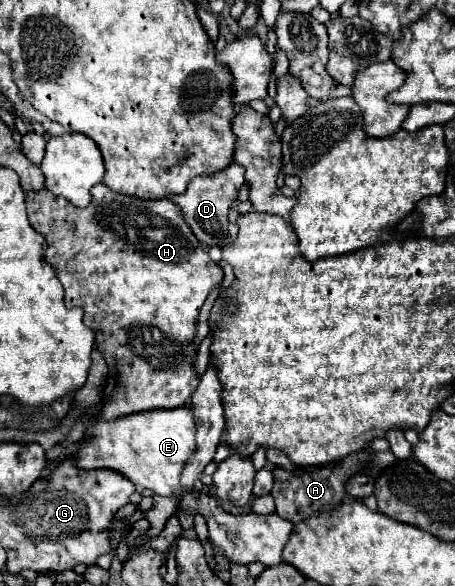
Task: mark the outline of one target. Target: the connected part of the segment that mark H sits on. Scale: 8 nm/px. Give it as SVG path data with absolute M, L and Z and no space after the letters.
M99 183L93 187L93 199L89 203L89 207L79 209L73 207L73 203L69 203L67 199L57 199L51 191L43 189L39 193L27 195L27 213L29 213L29 221L31 225L45 237L47 241L47 251L45 251L45 259L47 263L57 269L57 277L65 287L65 305L67 307L81 307L85 311L85 325L91 327L97 333L97 349L103 353L107 365L109 365L109 373L107 373L107 385L105 385L105 393L103 393L103 411L101 415L97 415L97 419L101 421L113 421L113 419L121 419L125 415L133 415L133 413L143 413L143 411L153 411L153 409L175 409L175 407L183 407L193 391L199 385L199 375L195 371L195 361L197 361L197 349L193 347L193 339L197 335L197 317L201 311L201 305L205 303L207 295L211 293L213 287L217 287L223 281L223 269L211 261L209 253L201 247L199 239L193 235L193 231L189 231L189 225L185 223L183 215L181 215L181 207L177 207L173 201L169 199L159 199L159 201L143 201L143 199L133 199L129 195L119 195L115 191L111 191L105 183Z

